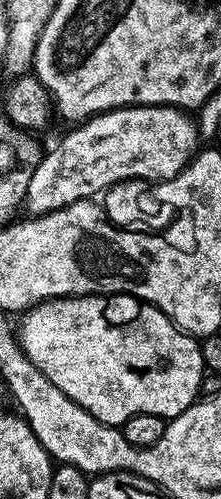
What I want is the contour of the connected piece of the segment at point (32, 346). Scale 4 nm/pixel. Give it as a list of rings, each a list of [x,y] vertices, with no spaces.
[[[90,295],[90,296],[56,296],[53,300],[43,300],[39,304],[34,304],[22,313],[20,324],[17,324],[17,337],[20,347],[28,356],[29,362],[41,370],[61,394],[65,394],[77,406],[84,408],[93,418],[97,418],[103,424],[121,426],[129,418],[137,414],[153,414],[159,416],[163,421],[170,422],[175,417],[181,415],[185,409],[196,400],[200,399],[199,387],[205,375],[203,367],[203,350],[200,341],[187,332],[180,332],[179,327],[172,322],[171,317],[166,316],[159,308],[154,308],[152,304],[145,304],[135,296],[129,295]]]

